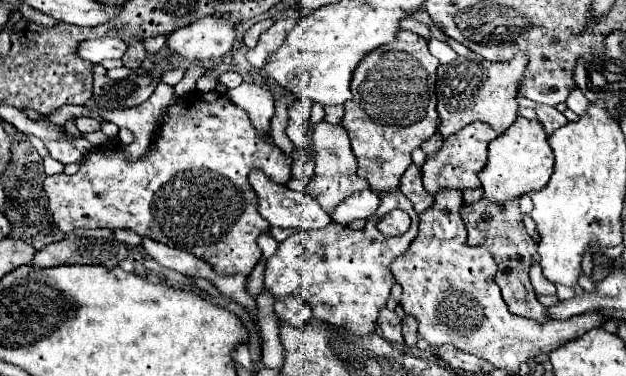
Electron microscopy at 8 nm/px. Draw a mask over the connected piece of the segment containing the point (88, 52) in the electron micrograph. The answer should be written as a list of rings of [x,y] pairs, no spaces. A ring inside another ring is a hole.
[[[101,37],[95,41],[85,41],[81,45],[81,57],[93,63],[101,63],[103,59],[121,59],[127,51],[127,43],[119,37]]]

